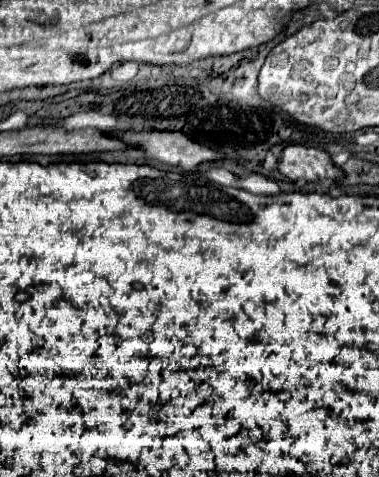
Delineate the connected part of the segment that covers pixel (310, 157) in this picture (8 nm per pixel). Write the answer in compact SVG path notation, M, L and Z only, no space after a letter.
M289 144L283 150L277 170L291 180L305 180L305 182L315 182L315 178L337 180L343 176L341 168L337 168L331 162L331 156L325 150L311 146L307 148L299 144Z

